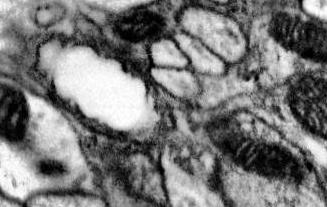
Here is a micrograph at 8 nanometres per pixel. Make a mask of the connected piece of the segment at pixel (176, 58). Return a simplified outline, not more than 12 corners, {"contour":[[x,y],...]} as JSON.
{"contour":[[171,38],[151,42],[153,66],[189,66],[189,58]]}

